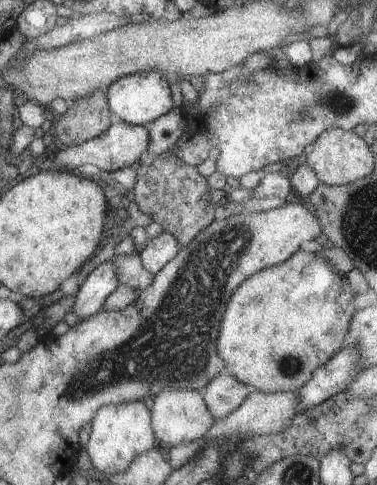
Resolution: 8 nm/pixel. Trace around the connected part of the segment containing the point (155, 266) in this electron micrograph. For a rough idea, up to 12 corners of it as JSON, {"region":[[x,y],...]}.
{"region":[[169,232],[149,239],[138,256],[155,275],[179,252]]}

